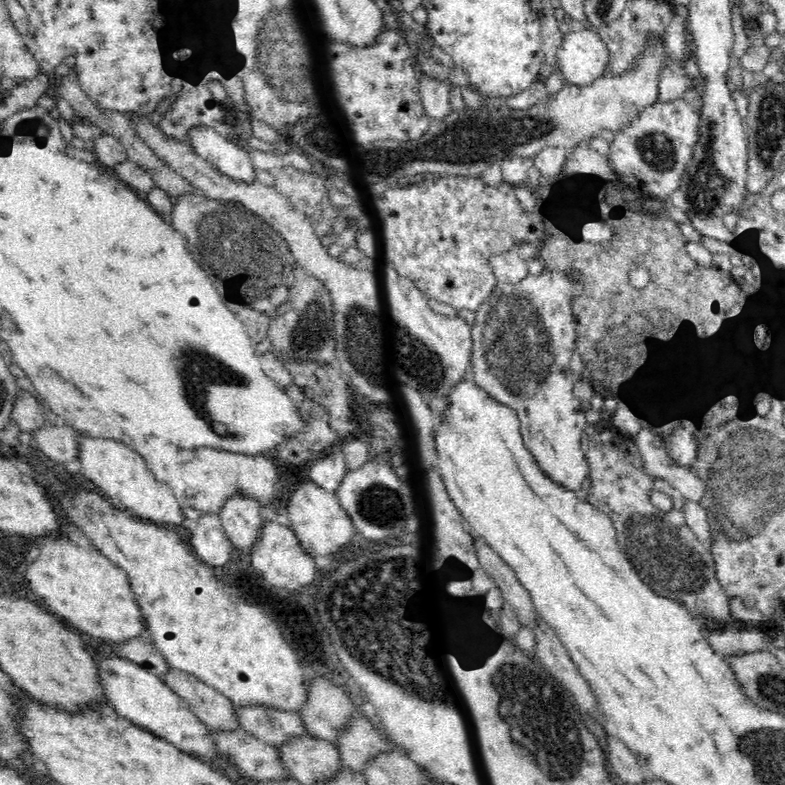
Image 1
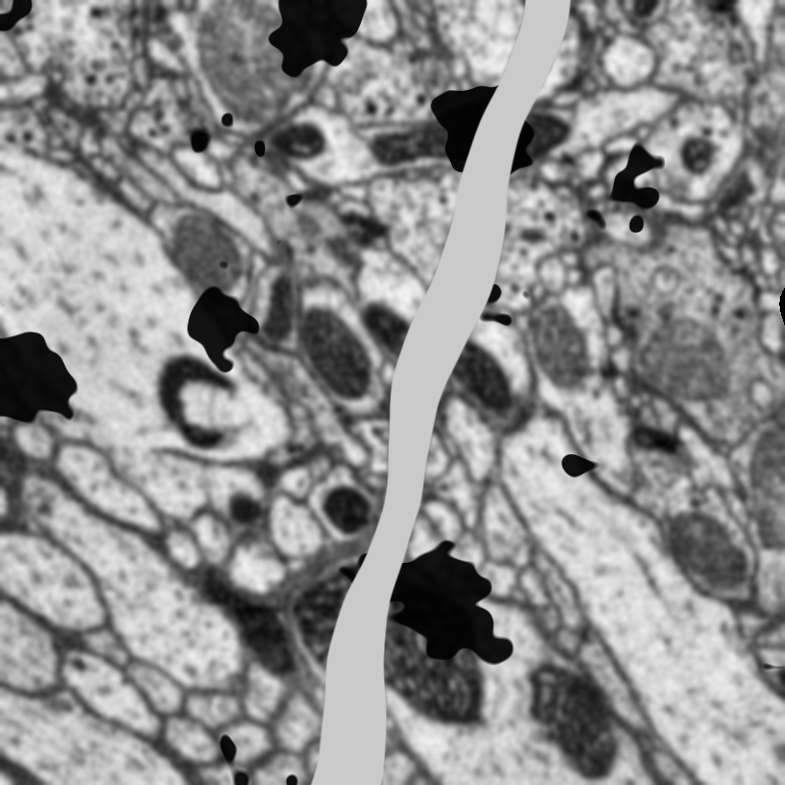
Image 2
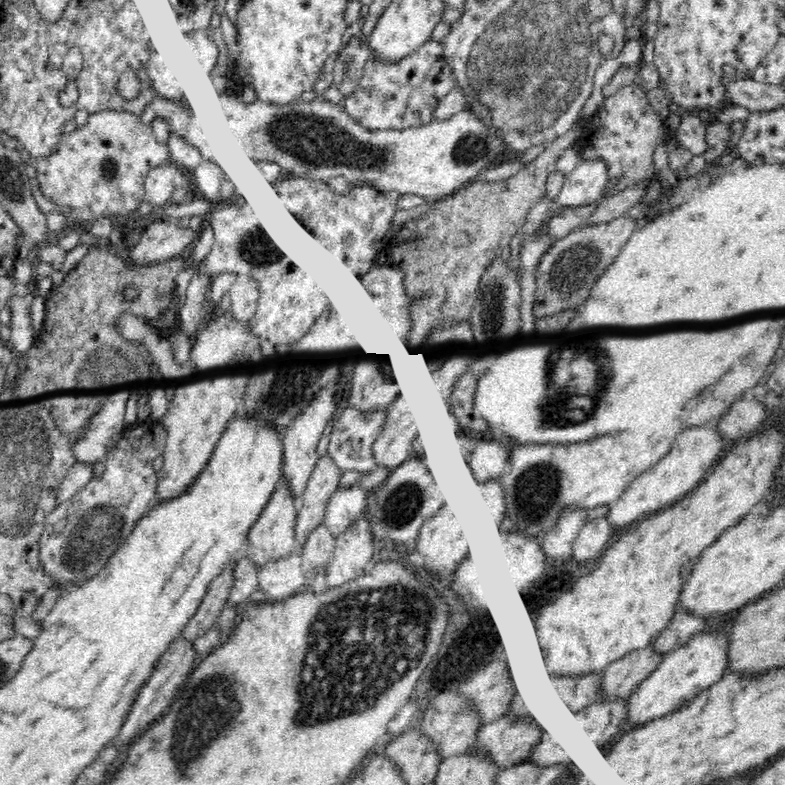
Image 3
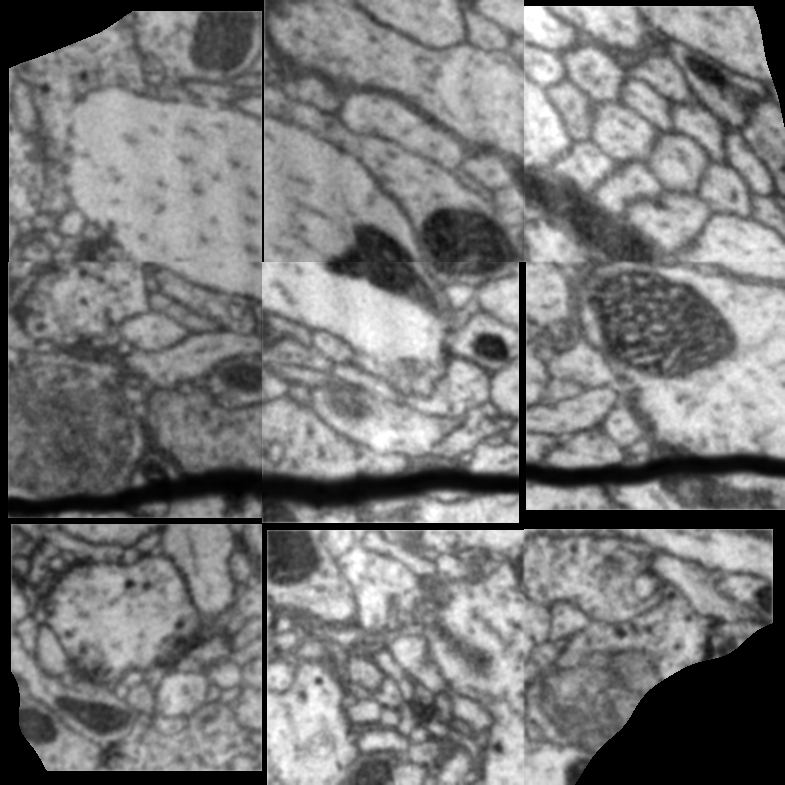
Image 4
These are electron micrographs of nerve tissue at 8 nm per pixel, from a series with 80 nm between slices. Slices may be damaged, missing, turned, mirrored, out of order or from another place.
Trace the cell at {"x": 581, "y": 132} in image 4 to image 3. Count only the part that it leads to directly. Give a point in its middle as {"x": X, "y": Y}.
{"x": 573, "y": 692}

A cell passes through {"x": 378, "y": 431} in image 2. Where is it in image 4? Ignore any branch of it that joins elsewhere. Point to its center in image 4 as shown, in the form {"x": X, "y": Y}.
{"x": 476, "y": 427}

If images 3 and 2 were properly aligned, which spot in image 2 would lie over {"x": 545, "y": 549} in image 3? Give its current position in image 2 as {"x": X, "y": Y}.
{"x": 232, "y": 565}

